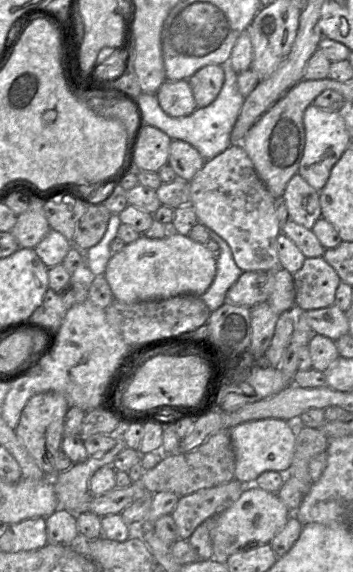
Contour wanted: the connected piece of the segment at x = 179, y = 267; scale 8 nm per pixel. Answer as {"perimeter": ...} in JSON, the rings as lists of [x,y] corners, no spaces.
{"perimeter":[[[172,223],[169,234],[162,239],[151,239],[141,235],[137,240],[128,243],[124,248],[113,253],[104,273],[113,297],[124,303],[136,303],[148,300],[162,300],[179,295],[201,296],[210,287],[216,275],[216,259],[206,248],[188,236],[181,235],[172,230]]]}

